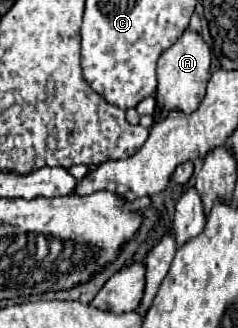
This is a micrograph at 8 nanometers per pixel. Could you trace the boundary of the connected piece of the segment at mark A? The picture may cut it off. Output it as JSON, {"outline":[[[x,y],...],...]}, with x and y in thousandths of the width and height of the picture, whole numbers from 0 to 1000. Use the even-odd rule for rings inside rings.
{"outline":[[[786,91],[718,146],[702,146],[676,165],[660,189],[660,250],[668,250],[651,280],[660,323],[702,341],[735,341],[735,335],[769,348],[819,341],[861,287],[861,262],[878,244],[878,195],[887,195],[878,140],[853,128],[853,116],[828,98]]]}

